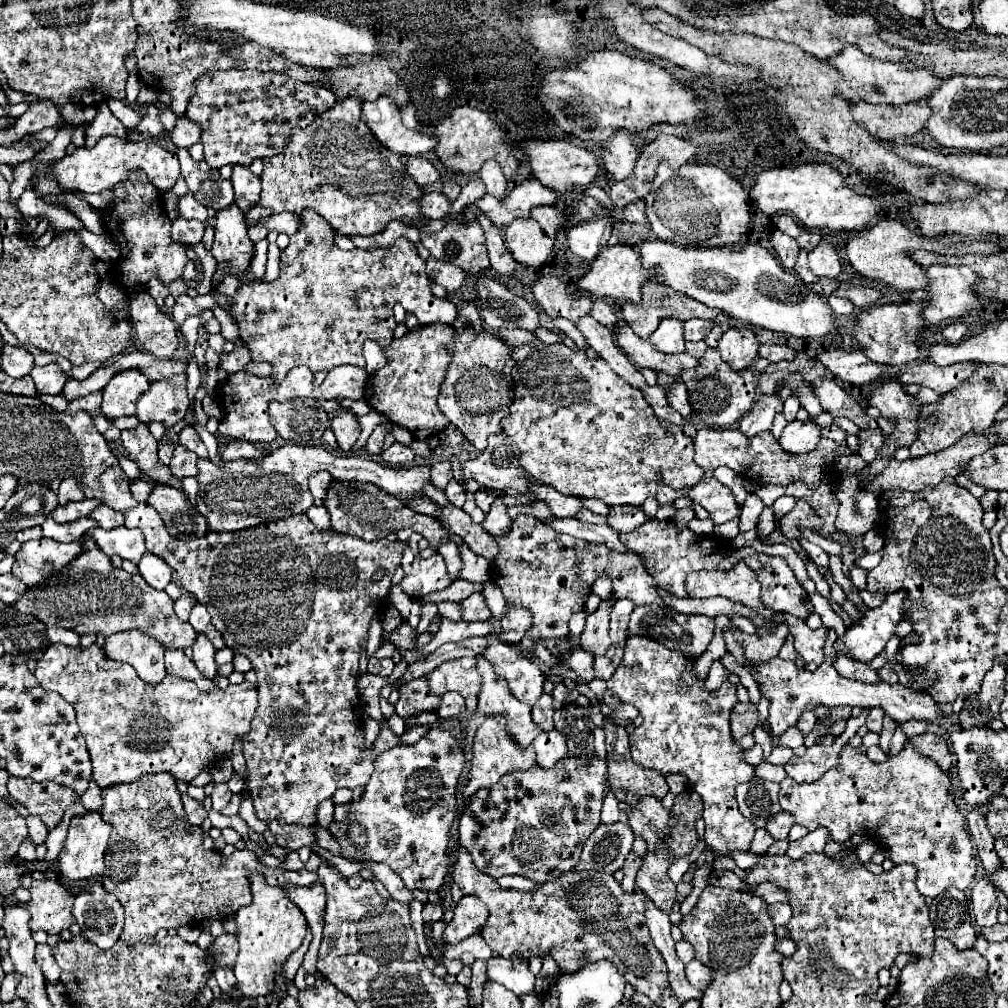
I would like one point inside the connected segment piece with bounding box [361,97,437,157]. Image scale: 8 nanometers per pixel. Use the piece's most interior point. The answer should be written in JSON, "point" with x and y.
{"point":[381,117]}

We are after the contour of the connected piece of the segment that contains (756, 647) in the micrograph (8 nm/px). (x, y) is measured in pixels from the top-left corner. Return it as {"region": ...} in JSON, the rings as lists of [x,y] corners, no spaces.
{"region":[[[779,625],[775,633],[769,633],[769,635],[763,635],[763,637],[747,635],[747,633],[741,633],[741,631],[733,631],[733,635],[745,647],[745,659],[759,665],[759,663],[767,663],[769,659],[779,655],[779,649],[783,647],[783,643],[789,635],[789,627]]]}

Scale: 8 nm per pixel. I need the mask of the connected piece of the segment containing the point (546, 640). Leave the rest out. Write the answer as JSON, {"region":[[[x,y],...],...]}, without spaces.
{"region":[[[519,515],[513,521],[511,531],[495,537],[495,541],[499,545],[499,555],[491,565],[493,583],[501,587],[509,603],[527,607],[533,613],[533,629],[521,641],[527,651],[539,643],[549,649],[555,661],[561,661],[563,653],[559,651],[557,641],[569,635],[571,615],[583,611],[585,601],[591,595],[591,587],[599,577],[609,577],[613,581],[615,599],[631,599],[637,607],[657,603],[659,607],[671,609],[657,593],[653,575],[645,571],[639,555],[633,551],[619,553],[607,549],[605,545],[587,543],[583,539],[557,533],[533,515]]]}

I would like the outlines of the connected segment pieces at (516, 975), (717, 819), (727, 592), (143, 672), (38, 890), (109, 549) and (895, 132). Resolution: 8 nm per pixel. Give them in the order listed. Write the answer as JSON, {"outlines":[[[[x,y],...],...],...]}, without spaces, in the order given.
{"outlines":[[[[511,955],[511,957],[491,957],[487,961],[487,977],[499,983],[499,977],[505,977],[505,987],[515,995],[525,995],[535,991],[535,975],[529,971],[529,959]]],[[[631,635],[627,637],[627,643],[625,643],[623,663],[607,681],[607,689],[613,691],[623,703],[635,705],[639,709],[639,715],[643,717],[643,725],[629,735],[633,761],[639,763],[641,767],[657,769],[663,775],[665,773],[687,775],[689,785],[701,795],[701,801],[703,801],[703,819],[707,823],[703,841],[707,843],[707,847],[727,857],[731,857],[735,851],[747,853],[753,841],[755,827],[749,821],[745,821],[743,815],[739,815],[739,807],[735,801],[735,787],[743,781],[749,781],[755,775],[755,769],[753,765],[741,759],[743,749],[735,745],[731,737],[731,729],[729,729],[729,711],[733,709],[733,703],[737,703],[735,685],[723,683],[719,691],[707,693],[703,689],[705,681],[697,679],[691,669],[693,669],[693,661],[687,659],[685,655],[665,649],[661,647],[661,643],[645,635]]],[[[739,563],[735,569],[727,573],[721,573],[721,571],[691,573],[685,587],[689,591],[689,597],[695,597],[695,599],[721,595],[755,609],[767,619],[775,615],[773,611],[769,611],[769,607],[761,607],[761,595],[759,595],[761,587],[757,583],[757,577],[749,567],[745,567],[745,563]]],[[[139,631],[113,633],[109,635],[109,639],[105,639],[103,649],[109,655],[109,659],[133,665],[133,669],[145,683],[161,683],[167,675],[163,663],[165,649],[157,645],[155,639],[149,639]]],[[[57,879],[33,881],[29,891],[31,899],[27,901],[27,909],[31,913],[29,927],[33,931],[43,929],[49,935],[57,935],[75,923],[71,915],[73,895]]],[[[117,527],[117,529],[91,529],[87,531],[97,545],[101,547],[101,551],[105,551],[105,555],[115,555],[119,553],[123,559],[129,559],[131,563],[139,563],[139,559],[143,557],[145,549],[145,539],[141,535],[141,529],[127,529],[127,527]]],[[[865,101],[853,105],[853,119],[881,141],[915,135],[923,129],[929,107],[923,103],[905,105],[869,105]]]]}

